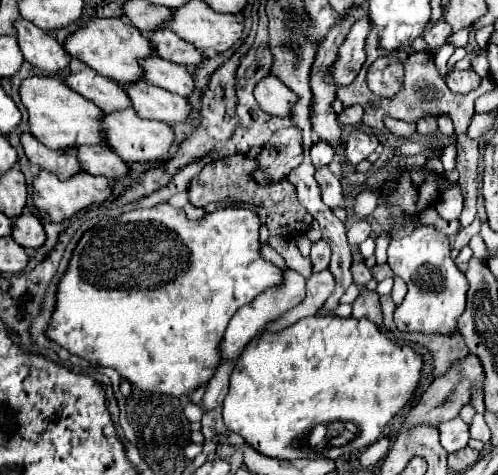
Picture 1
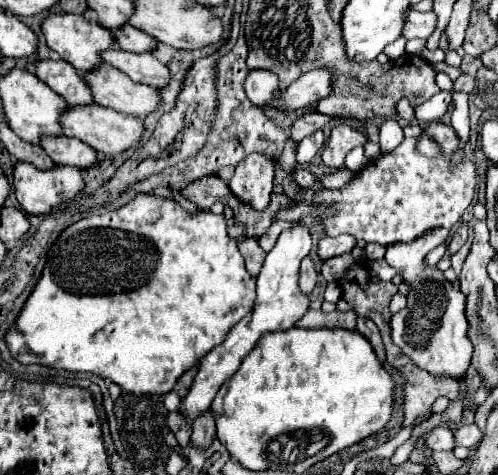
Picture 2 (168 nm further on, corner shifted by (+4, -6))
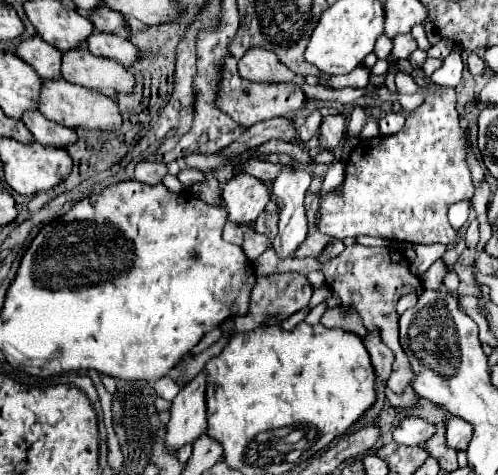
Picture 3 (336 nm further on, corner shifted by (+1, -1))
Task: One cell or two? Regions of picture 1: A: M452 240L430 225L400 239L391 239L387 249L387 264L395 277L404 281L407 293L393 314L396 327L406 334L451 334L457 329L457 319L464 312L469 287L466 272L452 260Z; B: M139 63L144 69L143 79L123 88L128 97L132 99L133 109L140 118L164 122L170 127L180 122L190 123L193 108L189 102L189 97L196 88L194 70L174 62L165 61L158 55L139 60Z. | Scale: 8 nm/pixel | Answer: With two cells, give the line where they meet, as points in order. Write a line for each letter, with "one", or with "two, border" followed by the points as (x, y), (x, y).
A: one
B: two, border (142, 79), (165, 89), (188, 98)

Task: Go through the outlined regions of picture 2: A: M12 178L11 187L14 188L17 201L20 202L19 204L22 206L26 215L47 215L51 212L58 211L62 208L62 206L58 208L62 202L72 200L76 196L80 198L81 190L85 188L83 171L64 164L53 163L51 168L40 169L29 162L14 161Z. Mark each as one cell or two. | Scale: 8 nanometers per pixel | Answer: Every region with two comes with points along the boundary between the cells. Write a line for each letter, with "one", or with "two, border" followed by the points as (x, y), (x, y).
A: one

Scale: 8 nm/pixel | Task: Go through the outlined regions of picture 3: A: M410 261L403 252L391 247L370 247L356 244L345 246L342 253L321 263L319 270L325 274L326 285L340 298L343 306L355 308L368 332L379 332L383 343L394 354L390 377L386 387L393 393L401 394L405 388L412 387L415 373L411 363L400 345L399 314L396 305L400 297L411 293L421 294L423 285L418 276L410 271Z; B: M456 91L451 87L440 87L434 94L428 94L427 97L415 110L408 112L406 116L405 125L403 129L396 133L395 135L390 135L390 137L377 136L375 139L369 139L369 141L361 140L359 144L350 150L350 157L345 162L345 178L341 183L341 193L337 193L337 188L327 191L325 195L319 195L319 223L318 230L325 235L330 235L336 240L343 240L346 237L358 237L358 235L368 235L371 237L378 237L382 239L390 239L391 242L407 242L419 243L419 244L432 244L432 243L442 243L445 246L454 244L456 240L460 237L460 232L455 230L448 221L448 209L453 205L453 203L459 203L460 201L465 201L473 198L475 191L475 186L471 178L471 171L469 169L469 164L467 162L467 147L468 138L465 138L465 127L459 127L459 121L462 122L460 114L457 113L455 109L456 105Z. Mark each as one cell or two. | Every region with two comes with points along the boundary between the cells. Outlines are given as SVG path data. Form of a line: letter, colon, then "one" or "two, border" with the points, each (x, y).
A: one
B: one

